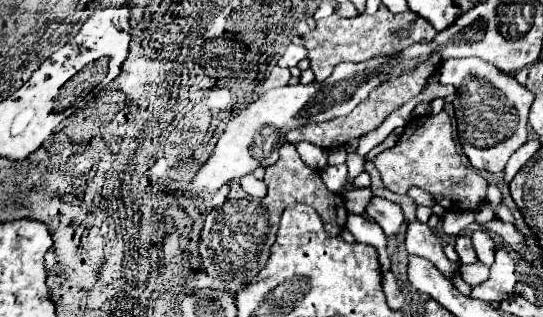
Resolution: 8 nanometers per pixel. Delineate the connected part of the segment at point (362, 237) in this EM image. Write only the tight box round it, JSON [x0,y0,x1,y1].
[347,215,389,273]

